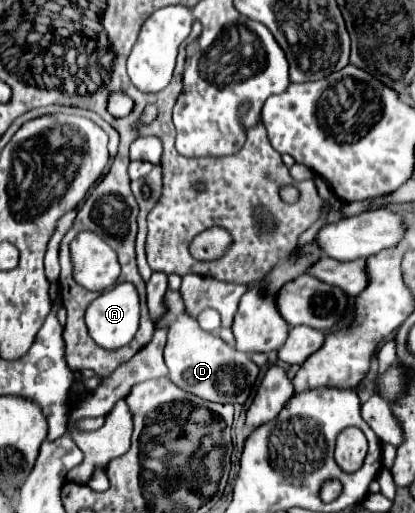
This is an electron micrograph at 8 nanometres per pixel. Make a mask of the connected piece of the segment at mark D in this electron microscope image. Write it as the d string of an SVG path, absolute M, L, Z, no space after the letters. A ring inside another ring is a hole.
M167 289L165 293L165 313L155 321L155 327L167 329L165 345L165 363L169 367L169 379L201 399L215 403L239 403L243 405L251 395L251 389L257 381L259 367L251 361L249 355L229 347L219 335L207 333L199 327L197 319L191 317L185 309L183 297L179 291ZM243 371L243 373L237 373Z

